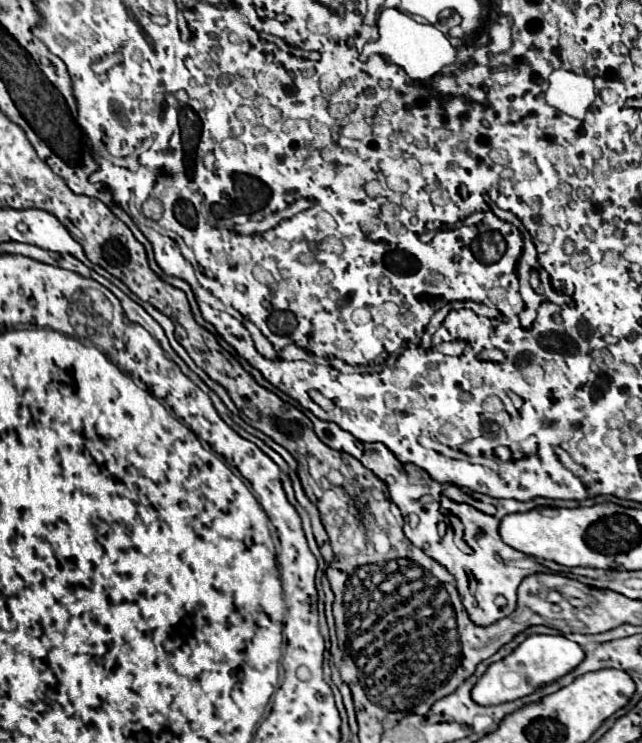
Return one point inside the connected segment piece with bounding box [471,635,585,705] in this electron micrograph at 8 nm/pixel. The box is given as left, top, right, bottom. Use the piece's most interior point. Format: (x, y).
(540, 659)

